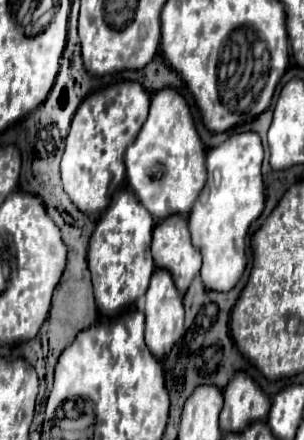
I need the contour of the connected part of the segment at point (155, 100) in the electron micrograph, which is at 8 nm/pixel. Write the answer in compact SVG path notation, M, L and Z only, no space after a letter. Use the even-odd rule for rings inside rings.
M161 89L151 97L149 117L137 135L137 141L127 149L127 185L143 199L143 205L155 219L169 215L189 215L197 195L207 181L205 149L197 135L187 101L175 89Z

